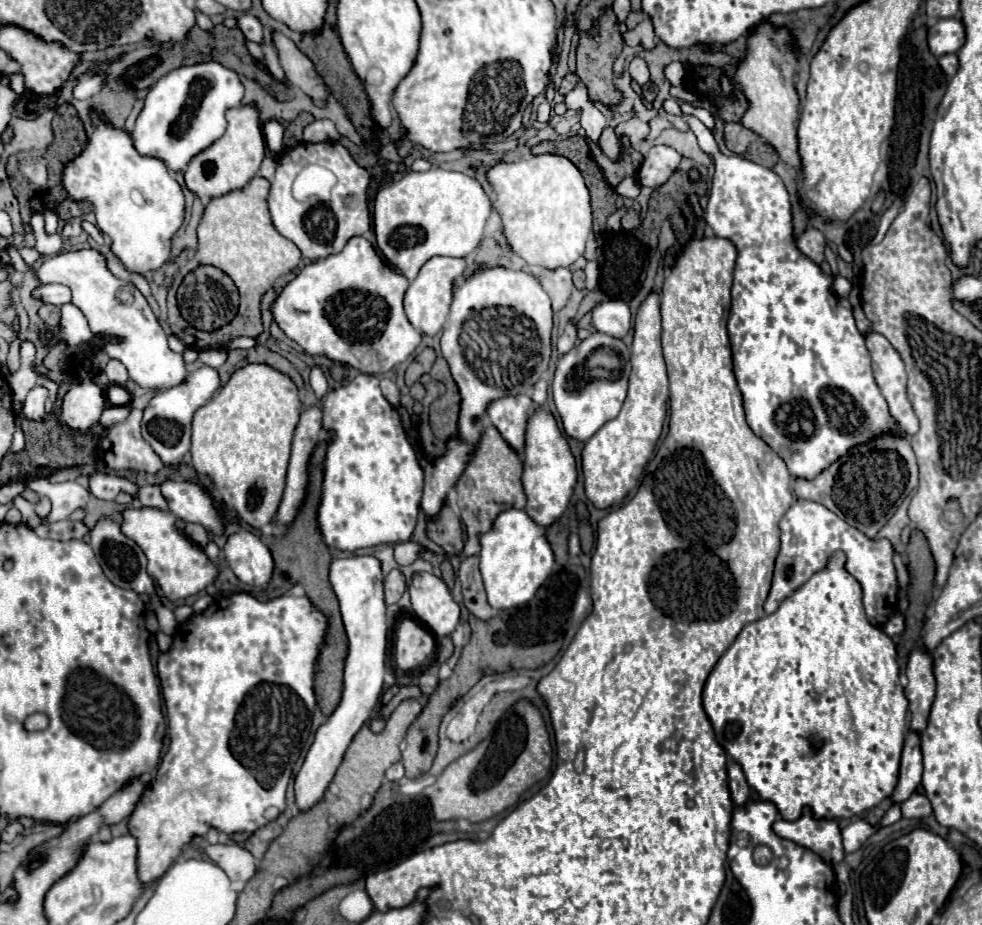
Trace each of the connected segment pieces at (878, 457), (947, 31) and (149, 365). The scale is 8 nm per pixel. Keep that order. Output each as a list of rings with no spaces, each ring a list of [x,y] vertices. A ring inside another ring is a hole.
[[[877,434],[867,442],[853,446],[841,460],[835,460],[813,480],[793,480],[797,498],[815,500],[839,518],[873,538],[895,514],[897,506],[917,488],[917,460],[903,434]]]
[[[959,18],[937,20],[929,28],[927,40],[929,40],[929,50],[933,52],[933,56],[955,54],[965,42],[965,28]]]
[[[81,248],[53,254],[35,270],[39,284],[65,284],[73,292],[73,304],[85,314],[91,330],[103,336],[119,336],[119,344],[105,344],[109,358],[125,364],[133,382],[143,388],[171,388],[185,380],[185,362],[167,346],[167,336],[151,312],[143,294],[127,280],[117,278],[107,268],[107,256],[97,248]]]

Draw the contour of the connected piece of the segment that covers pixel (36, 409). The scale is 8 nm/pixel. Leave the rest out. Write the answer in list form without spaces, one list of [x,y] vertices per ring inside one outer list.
[[[41,386],[33,388],[33,390],[29,392],[29,396],[27,396],[25,404],[23,404],[23,416],[25,416],[27,420],[43,422],[43,420],[47,418],[45,408],[43,408],[45,400],[47,400],[47,390],[45,390],[45,388],[41,388]]]

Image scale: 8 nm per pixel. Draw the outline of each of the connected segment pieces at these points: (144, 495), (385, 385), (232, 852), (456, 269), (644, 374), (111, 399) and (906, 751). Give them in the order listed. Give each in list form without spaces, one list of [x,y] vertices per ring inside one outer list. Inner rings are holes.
[[[141,486],[139,488],[139,502],[147,508],[161,508],[163,512],[167,512],[167,502],[159,492],[159,486]]]
[[[381,378],[381,392],[383,392],[383,396],[385,396],[393,406],[399,402],[399,390],[397,390],[397,386],[395,386],[393,380]]]
[[[195,838],[193,846],[199,846],[207,852],[207,856],[225,870],[231,880],[249,882],[257,870],[257,860],[253,854],[241,846],[223,846],[223,844],[205,844],[203,838]]]
[[[433,256],[423,264],[419,276],[409,284],[405,292],[405,312],[409,322],[417,330],[421,330],[427,336],[433,336],[443,328],[449,314],[449,306],[453,302],[455,282],[463,276],[465,268],[467,268],[465,258],[449,258],[449,256]]]
[[[651,290],[643,304],[639,306],[633,330],[635,330],[631,344],[633,368],[623,408],[619,416],[601,426],[583,448],[585,492],[597,508],[609,508],[613,504],[619,504],[639,484],[641,474],[655,452],[655,444],[661,436],[663,420],[667,414],[669,382],[661,352],[661,314],[659,314],[659,294],[655,290]]]
[[[107,386],[105,392],[107,392],[107,402],[111,406],[125,406],[125,404],[131,402],[129,392],[125,388],[121,388],[121,386]]]
[[[907,732],[905,746],[901,754],[901,768],[899,768],[899,782],[893,790],[889,804],[905,802],[921,784],[921,748],[919,748],[919,734]]]

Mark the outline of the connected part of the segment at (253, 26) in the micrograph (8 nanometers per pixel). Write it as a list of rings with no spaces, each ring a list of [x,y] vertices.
[[[243,14],[243,16],[237,18],[237,24],[239,24],[239,28],[241,28],[241,32],[245,34],[247,40],[257,42],[257,44],[263,46],[263,24],[261,24],[261,20],[257,16]]]

